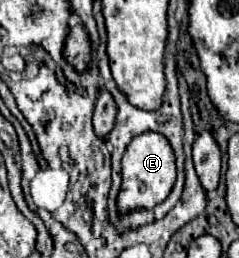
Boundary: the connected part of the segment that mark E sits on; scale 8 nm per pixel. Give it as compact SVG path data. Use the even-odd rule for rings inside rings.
M143 132L135 136L123 154L121 162L121 190L117 194L117 210L119 214L127 214L133 210L145 210L161 204L173 184L175 184L175 154L167 138L159 132Z

